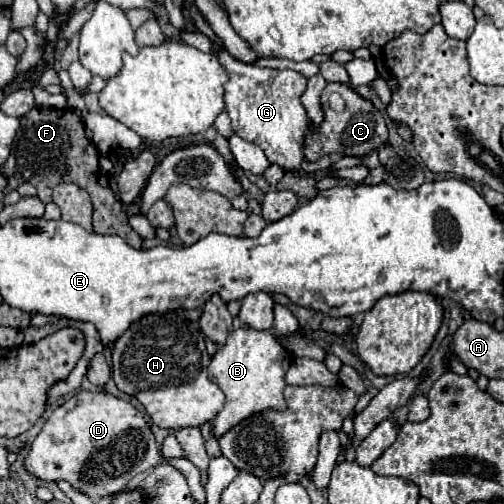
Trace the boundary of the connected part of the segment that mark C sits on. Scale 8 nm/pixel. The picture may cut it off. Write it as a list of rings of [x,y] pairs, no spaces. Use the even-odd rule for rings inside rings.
[[[327,84],[327,88],[321,92],[321,108],[325,114],[325,120],[309,132],[305,138],[303,154],[309,162],[317,162],[321,156],[357,156],[363,158],[375,150],[379,150],[387,142],[387,126],[385,118],[373,108],[373,104],[365,98],[361,98],[355,90],[351,90],[347,84]],[[339,94],[343,100],[343,112],[335,112],[329,106],[329,96]]]

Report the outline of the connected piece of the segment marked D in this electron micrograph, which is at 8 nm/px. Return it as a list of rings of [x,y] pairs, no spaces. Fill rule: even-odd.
[[[79,390],[65,404],[57,406],[51,412],[41,434],[31,444],[31,452],[25,460],[25,468],[41,480],[67,480],[73,488],[83,490],[87,496],[99,498],[99,496],[107,496],[107,494],[125,490],[125,486],[137,474],[141,474],[149,468],[155,468],[157,464],[161,464],[161,460],[163,460],[163,456],[157,450],[155,436],[153,436],[147,420],[143,418],[143,414],[135,406],[131,406],[129,402],[125,402],[113,394],[107,394],[107,392]]]

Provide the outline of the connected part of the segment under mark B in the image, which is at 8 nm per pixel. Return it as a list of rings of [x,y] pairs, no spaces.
[[[239,328],[233,330],[225,342],[211,358],[209,364],[209,380],[213,380],[223,394],[227,396],[225,408],[213,420],[213,434],[221,438],[227,430],[231,430],[241,420],[249,418],[251,414],[263,410],[285,410],[287,404],[283,400],[285,390],[285,372],[289,368],[289,354],[279,344],[271,330],[253,330],[253,328]]]

